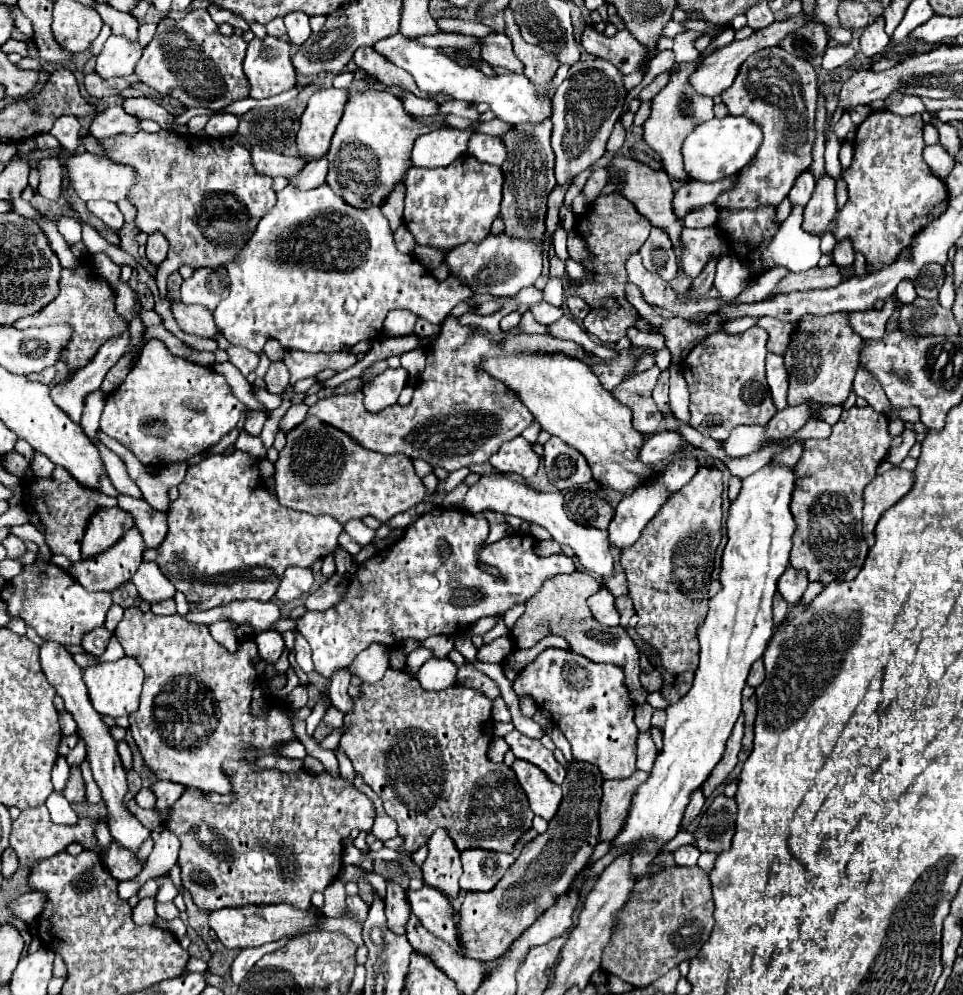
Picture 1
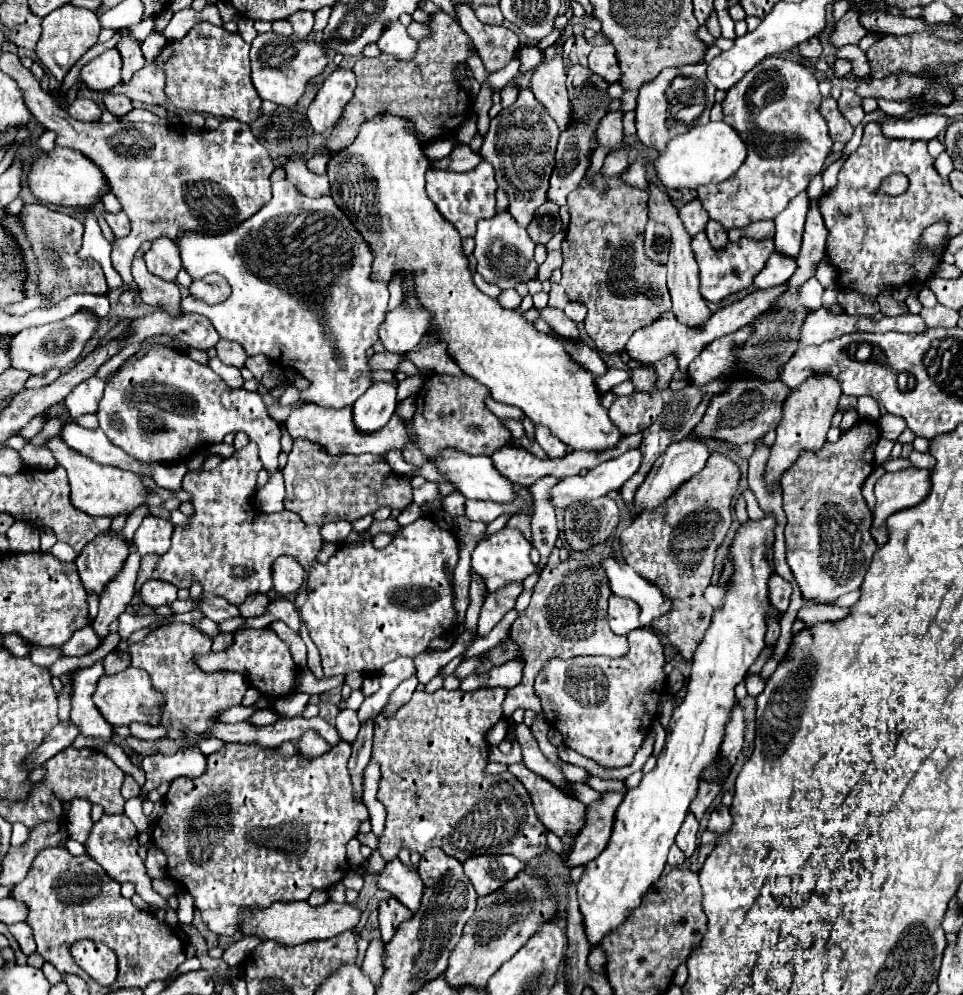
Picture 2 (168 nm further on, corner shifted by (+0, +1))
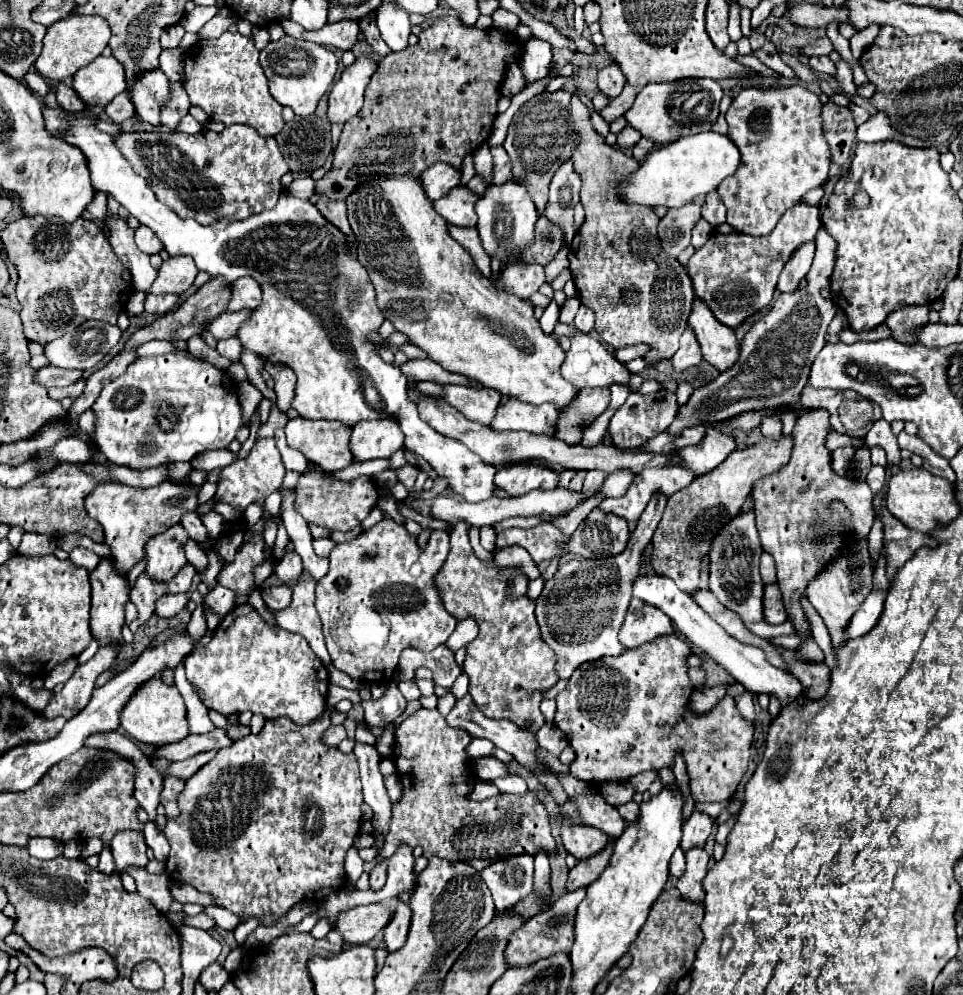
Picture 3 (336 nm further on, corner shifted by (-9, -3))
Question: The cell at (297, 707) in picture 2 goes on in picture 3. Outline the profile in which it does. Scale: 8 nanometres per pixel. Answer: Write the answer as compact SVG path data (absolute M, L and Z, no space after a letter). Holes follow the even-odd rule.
M329 706L325 708L323 718L315 720L315 724L305 724L303 728L299 728L299 724L295 724L293 720L287 720L287 718L265 720L265 726L261 728L259 734L249 734L245 738L235 740L233 746L219 750L217 756L209 764L205 764L199 772L195 772L189 780L185 780L185 790L177 798L181 814L173 820L167 820L167 826L163 830L163 834L167 836L167 840L171 844L171 852L169 852L167 864L165 864L167 878L171 876L171 880L175 880L175 882L191 884L199 892L211 894L221 908L237 914L241 918L241 922L247 922L249 918L257 918L259 924L265 928L273 926L279 918L283 918L297 902L323 900L331 892L343 890L347 886L347 874L343 868L343 860L345 860L347 850L353 846L355 836L359 834L363 794L361 794L359 766L357 766L355 756L343 754L339 748L329 748L329 746L321 744L321 740L319 740L321 732L327 728L329 728Z

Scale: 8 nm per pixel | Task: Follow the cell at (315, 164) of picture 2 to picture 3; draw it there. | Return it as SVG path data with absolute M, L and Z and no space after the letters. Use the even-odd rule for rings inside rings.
M311 177L295 179L287 188L287 192L299 198L309 199L314 192L315 181Z

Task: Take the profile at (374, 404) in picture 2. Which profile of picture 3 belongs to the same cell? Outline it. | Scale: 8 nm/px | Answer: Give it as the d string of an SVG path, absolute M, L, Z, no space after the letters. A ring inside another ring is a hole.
M363 420L353 428L351 452L357 462L391 458L399 448L403 448L403 432L395 420Z

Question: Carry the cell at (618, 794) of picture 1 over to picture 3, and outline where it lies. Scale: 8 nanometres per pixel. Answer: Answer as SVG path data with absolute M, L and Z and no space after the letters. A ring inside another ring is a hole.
M609 838L607 848L603 848L603 852L597 852L595 856L589 856L587 860L577 862L571 870L569 870L569 880L567 880L567 890L575 890L579 886L589 886L607 866L611 852L613 852L613 842L615 838Z

